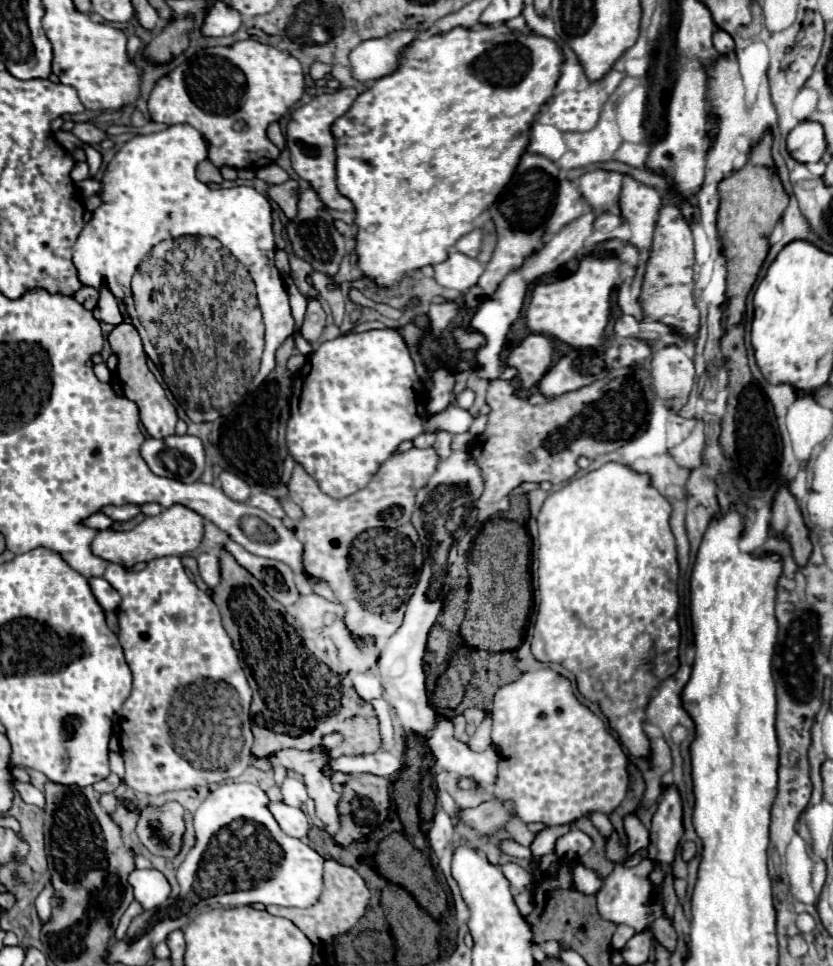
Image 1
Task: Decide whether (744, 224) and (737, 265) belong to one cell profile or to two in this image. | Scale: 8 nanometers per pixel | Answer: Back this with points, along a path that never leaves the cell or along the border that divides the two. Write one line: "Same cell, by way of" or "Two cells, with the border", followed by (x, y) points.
Same cell, by way of (744, 245)

